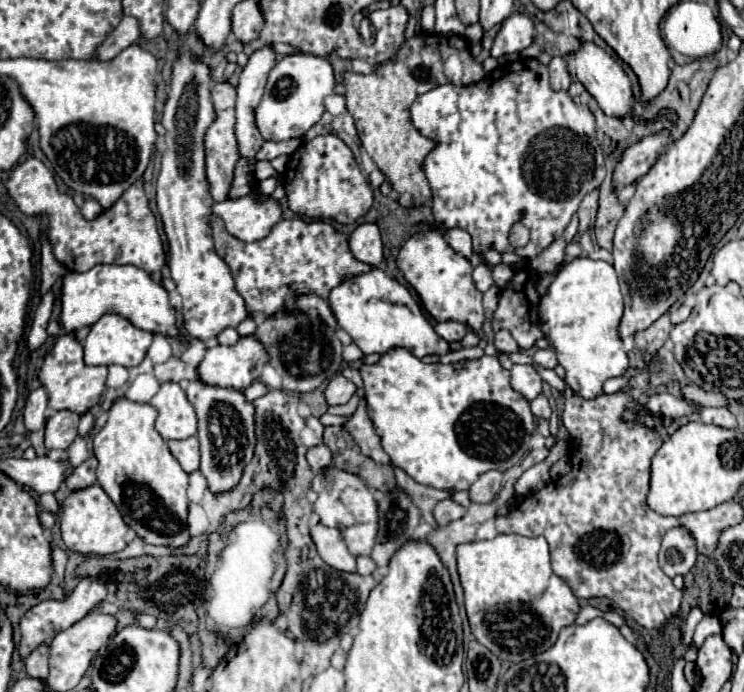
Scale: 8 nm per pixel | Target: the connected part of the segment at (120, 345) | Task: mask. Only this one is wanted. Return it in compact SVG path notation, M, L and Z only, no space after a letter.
M105 314L91 326L91 332L85 340L85 364L87 366L111 366L111 364L121 364L125 368L141 364L145 358L147 348L151 346L153 334L135 328L127 318L119 314Z

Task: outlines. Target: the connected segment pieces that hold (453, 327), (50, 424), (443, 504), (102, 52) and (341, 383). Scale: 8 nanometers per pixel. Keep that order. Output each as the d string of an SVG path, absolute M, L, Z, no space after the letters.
M447 320L447 322L439 322L435 326L435 332L443 336L447 342L453 342L453 340L463 340L463 336L467 334L467 326L463 322Z
M61 410L47 420L45 426L45 448L47 450L67 450L77 438L79 414Z
M447 498L447 500L437 502L437 506L435 506L435 510L433 510L433 516L435 516L435 520L437 520L439 526L447 526L449 522L459 520L465 512L467 512L467 510L465 510L463 506L459 506L459 504L453 502L451 498Z
M123 16L119 26L107 36L107 40L97 48L99 60L111 60L115 58L121 50L125 50L129 44L137 42L141 36L141 24L133 16Z
M337 374L325 388L325 400L327 404L335 406L335 404L347 404L349 398L355 394L355 384L351 380L347 380L345 376Z

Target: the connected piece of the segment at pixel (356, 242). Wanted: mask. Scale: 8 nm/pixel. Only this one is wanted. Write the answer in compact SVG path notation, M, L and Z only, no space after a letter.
M361 224L349 236L351 254L371 266L377 266L383 260L383 242L377 224Z

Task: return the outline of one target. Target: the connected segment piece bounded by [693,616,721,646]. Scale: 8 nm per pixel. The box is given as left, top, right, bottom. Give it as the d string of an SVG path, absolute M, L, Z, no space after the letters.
M705 616L705 618L699 622L699 626L697 626L697 630L695 630L695 636L693 636L693 642L695 642L697 646L701 646L703 640L705 640L709 634L721 634L719 620L717 620L715 616Z

